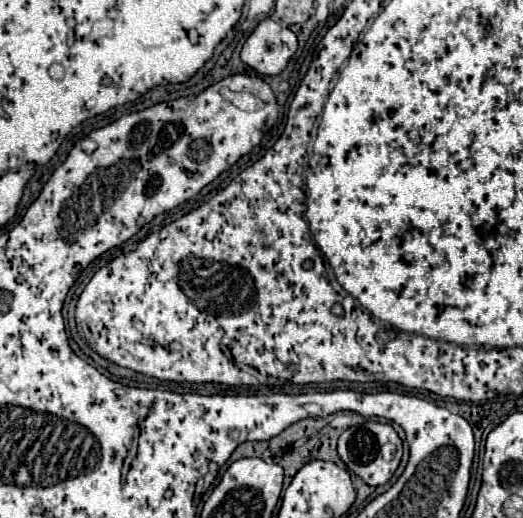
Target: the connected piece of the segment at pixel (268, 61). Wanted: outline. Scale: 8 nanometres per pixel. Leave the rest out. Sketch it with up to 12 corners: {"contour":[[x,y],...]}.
{"contour":[[267,17],[245,41],[241,61],[279,75],[295,33]]}

